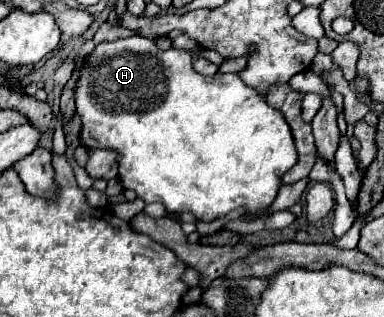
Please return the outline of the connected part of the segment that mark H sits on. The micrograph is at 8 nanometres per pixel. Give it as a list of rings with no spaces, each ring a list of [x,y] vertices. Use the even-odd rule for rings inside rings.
[[[135,35],[135,37],[127,37],[127,39],[117,39],[117,41],[111,41],[111,43],[99,43],[87,57],[83,69],[81,69],[81,79],[77,83],[77,89],[75,89],[75,105],[77,105],[77,111],[83,119],[83,129],[81,129],[81,143],[89,149],[95,149],[95,147],[107,147],[107,149],[115,149],[119,151],[119,181],[125,189],[133,189],[137,193],[137,197],[141,197],[145,203],[163,203],[167,213],[185,213],[185,211],[191,211],[199,221],[217,221],[217,219],[223,219],[225,215],[229,215],[231,211],[243,207],[247,215],[255,217],[255,219],[265,219],[269,217],[269,207],[271,203],[275,201],[275,195],[279,191],[279,187],[283,185],[283,175],[295,165],[297,161],[297,149],[295,149],[295,143],[293,143],[293,135],[291,135],[291,129],[285,121],[285,117],[273,109],[271,105],[267,105],[267,101],[263,97],[259,97],[259,93],[255,89],[251,89],[249,85],[245,85],[241,81],[241,77],[237,73],[231,73],[231,75],[223,75],[223,73],[217,73],[213,75],[211,79],[209,77],[203,77],[199,75],[195,69],[193,69],[193,63],[191,63],[191,55],[185,51],[179,51],[179,49],[171,49],[165,53],[165,63],[161,59],[161,51],[159,47],[155,45],[153,39],[149,37],[143,37],[143,35]],[[169,55],[173,55],[173,63],[177,65],[177,57],[179,57],[179,63],[181,67],[169,67],[165,63],[169,63]]]

